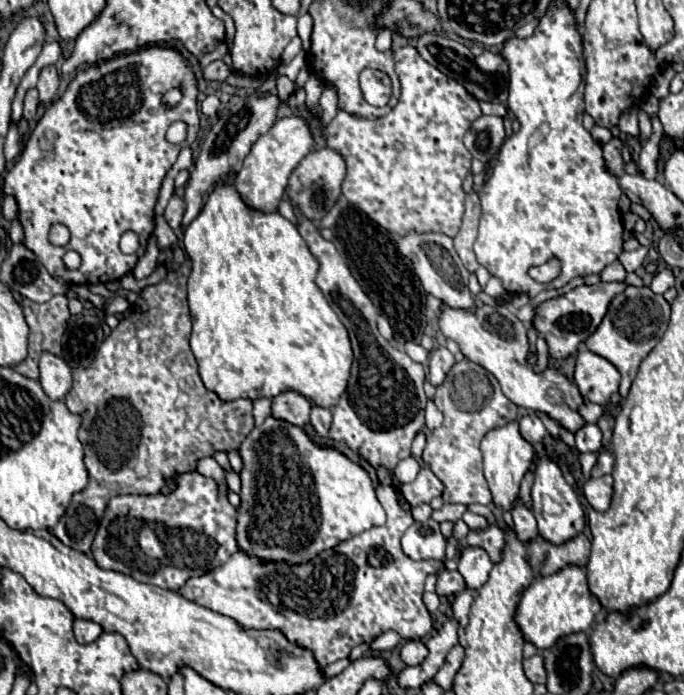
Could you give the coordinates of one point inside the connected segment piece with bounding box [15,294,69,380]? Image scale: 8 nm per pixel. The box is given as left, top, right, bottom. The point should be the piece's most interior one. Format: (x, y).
(46, 321)

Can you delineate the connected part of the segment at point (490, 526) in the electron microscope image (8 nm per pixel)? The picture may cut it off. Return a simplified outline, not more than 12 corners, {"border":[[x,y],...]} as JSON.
{"border":[[471,504],[473,514],[487,520],[487,528],[471,530],[467,544],[487,550],[493,562],[501,556],[503,530],[497,526],[489,506]]}

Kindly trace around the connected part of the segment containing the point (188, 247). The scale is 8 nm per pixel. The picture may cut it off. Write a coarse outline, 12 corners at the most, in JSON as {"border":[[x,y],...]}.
{"border":[[217,182],[183,238],[225,402],[333,408],[347,328],[293,222]]}

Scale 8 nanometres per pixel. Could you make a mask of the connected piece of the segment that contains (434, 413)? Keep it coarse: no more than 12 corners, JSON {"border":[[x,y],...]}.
{"border":[[432,400],[425,409],[426,427],[433,430],[443,422],[443,415]]}

